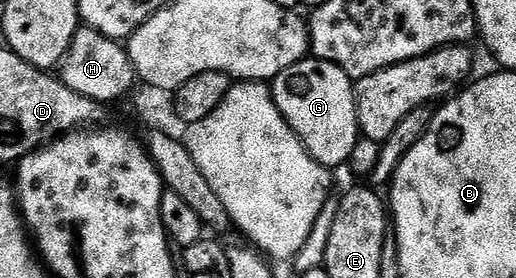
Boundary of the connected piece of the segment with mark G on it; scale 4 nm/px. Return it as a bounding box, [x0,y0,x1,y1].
[271,56,359,168]

